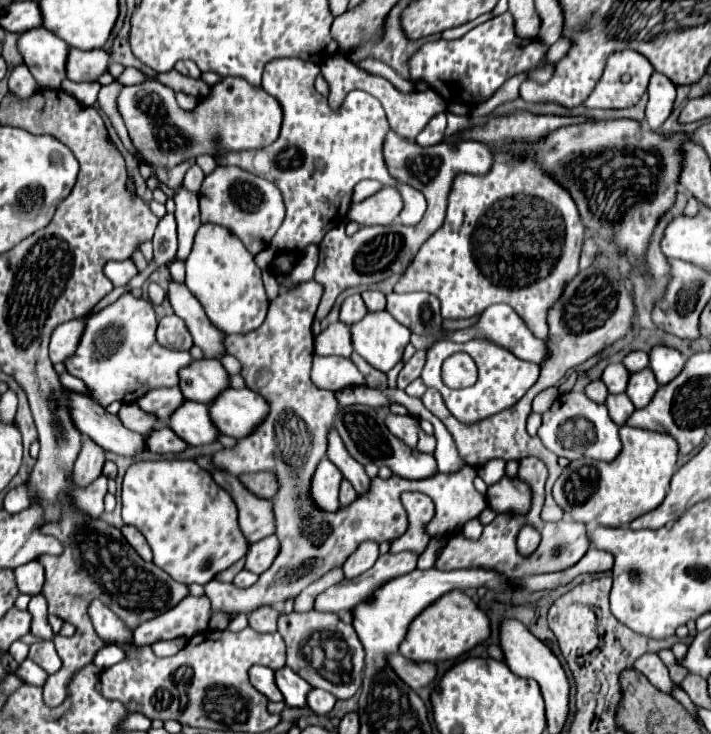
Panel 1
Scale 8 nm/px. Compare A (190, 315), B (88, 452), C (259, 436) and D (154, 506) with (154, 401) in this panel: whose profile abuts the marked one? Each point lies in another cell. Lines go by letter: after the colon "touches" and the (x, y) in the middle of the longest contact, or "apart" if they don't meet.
A: apart
B: apart
C: apart
D: apart

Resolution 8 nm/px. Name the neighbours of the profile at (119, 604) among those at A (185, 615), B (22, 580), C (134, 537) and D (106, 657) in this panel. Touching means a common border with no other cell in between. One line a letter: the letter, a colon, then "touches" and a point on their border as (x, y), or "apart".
A: touches (161, 614)
B: touches (44, 573)
C: touches (133, 548)
D: touches (97, 651)

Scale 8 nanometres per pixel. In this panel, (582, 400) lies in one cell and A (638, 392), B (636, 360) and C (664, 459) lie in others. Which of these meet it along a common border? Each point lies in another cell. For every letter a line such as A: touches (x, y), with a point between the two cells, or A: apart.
A: apart
B: apart
C: touches (601, 460)

